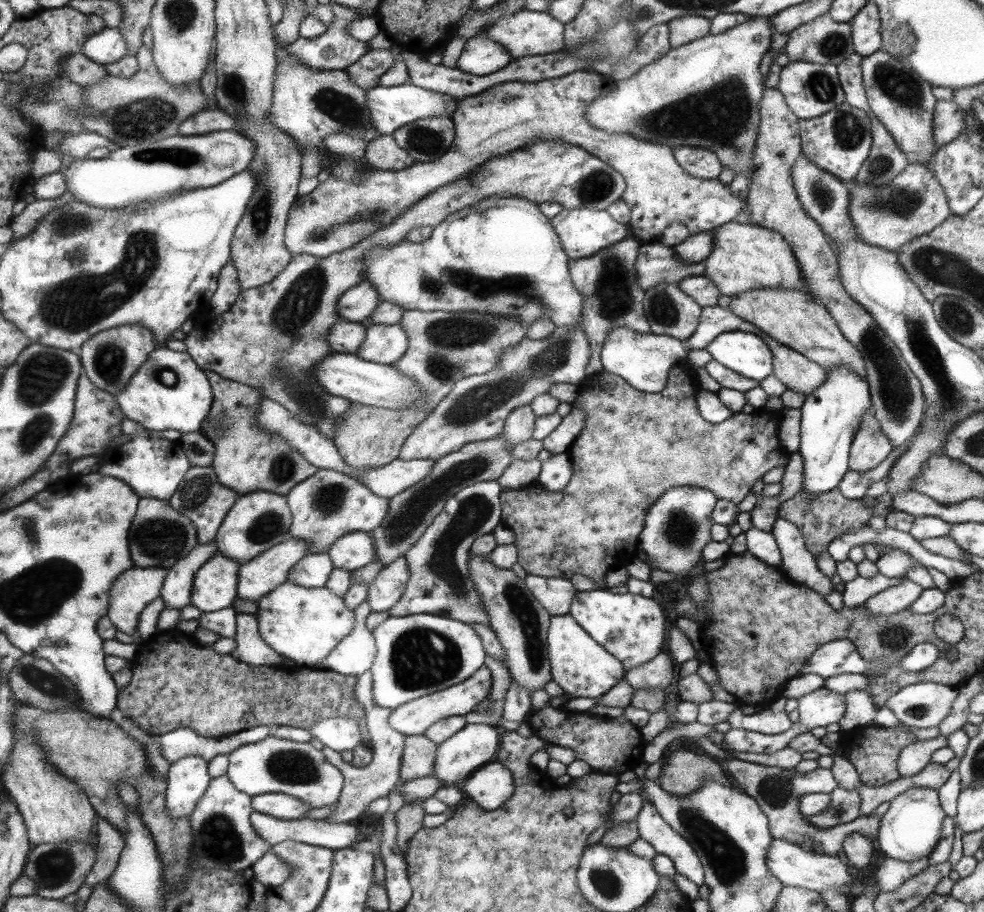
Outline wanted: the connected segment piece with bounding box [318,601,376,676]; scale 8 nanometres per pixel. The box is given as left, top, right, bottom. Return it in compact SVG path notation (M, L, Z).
M363 601L353 610L356 625L334 648L319 662L321 670L341 673L343 676L359 676L369 671L375 659L374 638L364 625L366 616L371 613L369 603Z

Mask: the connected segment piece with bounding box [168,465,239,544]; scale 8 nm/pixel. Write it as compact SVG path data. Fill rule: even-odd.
M209 465L192 466L185 475L184 481L178 485L173 498L168 502L177 512L193 520L197 528L197 544L209 544L215 540L220 524L238 498L239 495L233 489L220 483L212 466Z

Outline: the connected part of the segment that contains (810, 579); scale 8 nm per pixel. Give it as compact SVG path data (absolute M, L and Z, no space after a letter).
M778 516L770 534L780 553L779 567L784 569L790 580L809 586L822 597L834 590L829 579L819 573L815 558L805 549L800 531L793 523Z

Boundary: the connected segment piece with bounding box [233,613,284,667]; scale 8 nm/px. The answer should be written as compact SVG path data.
M236 614L234 642L236 643L234 657L248 665L278 666L284 657L273 653L269 647L261 644L257 630L256 615Z

